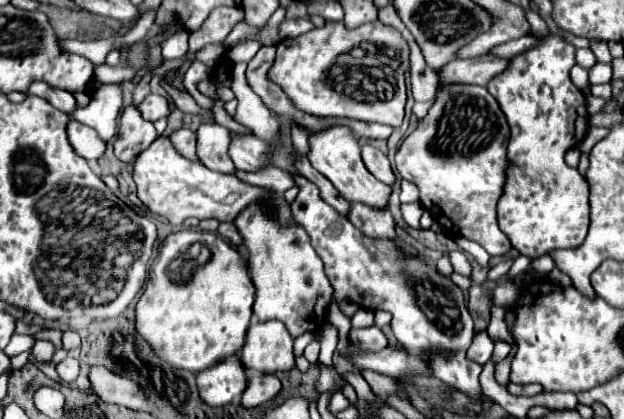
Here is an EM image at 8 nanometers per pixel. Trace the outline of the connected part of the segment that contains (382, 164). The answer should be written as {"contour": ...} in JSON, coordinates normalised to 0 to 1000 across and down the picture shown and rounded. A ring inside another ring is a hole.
{"contour":[[[583,348],[583,353],[580,353],[580,382],[583,382],[590,411],[593,411],[596,420],[603,420],[609,434],[615,434],[615,439],[622,439],[622,444],[628,444],[628,439],[635,434],[635,420],[631,420],[631,411],[628,411],[628,396],[625,396],[622,377],[619,377],[606,353],[599,353],[599,348]]]}

